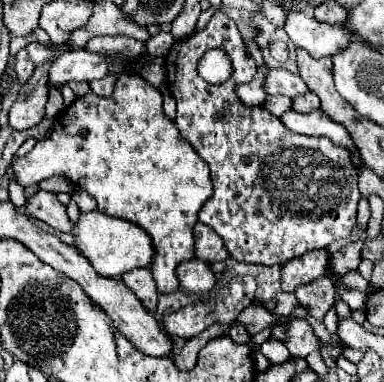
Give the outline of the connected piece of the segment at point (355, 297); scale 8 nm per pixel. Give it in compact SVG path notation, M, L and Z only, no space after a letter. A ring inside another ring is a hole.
M339 289L339 297L341 297L351 309L361 309L361 311L365 311L365 299L367 299L367 293L363 293L363 291Z

